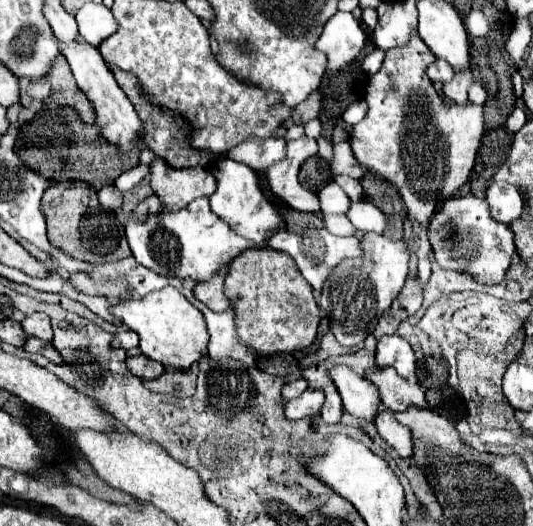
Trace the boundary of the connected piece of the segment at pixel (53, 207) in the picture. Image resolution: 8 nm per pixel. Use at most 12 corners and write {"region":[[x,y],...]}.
{"region":[[79,181],[53,183],[41,207],[49,241],[105,263],[131,255],[117,213]]}

